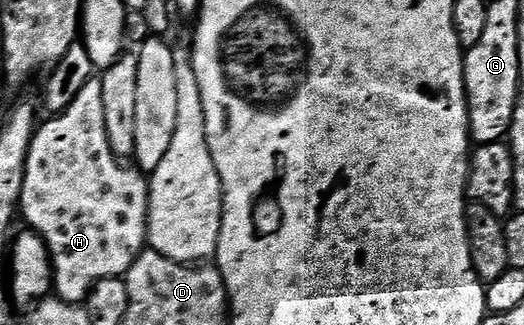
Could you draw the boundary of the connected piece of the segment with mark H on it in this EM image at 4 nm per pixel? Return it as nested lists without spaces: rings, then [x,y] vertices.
[[[100,79],[89,80],[87,86],[83,86],[83,90],[79,90],[79,94],[75,94],[75,102],[71,102],[71,106],[67,106],[67,110],[50,115],[48,119],[46,124],[44,121],[38,127],[31,142],[31,150],[27,154],[19,212],[22,217],[25,215],[25,220],[29,223],[26,225],[41,237],[45,249],[49,252],[49,263],[53,266],[52,287],[55,289],[56,298],[69,304],[84,305],[85,299],[89,297],[89,292],[99,281],[116,276],[124,277],[125,273],[131,270],[135,258],[139,258],[139,254],[146,251],[149,235],[149,181],[146,173],[132,163],[116,156],[108,144],[106,123],[103,118],[103,86]]]

